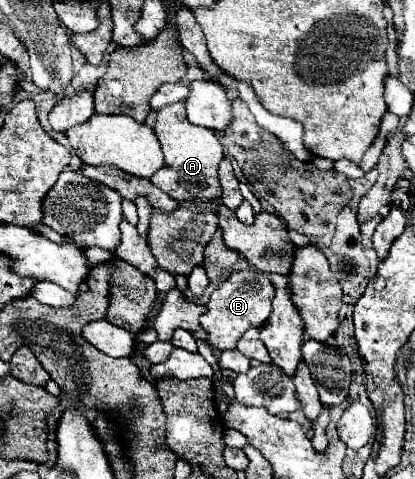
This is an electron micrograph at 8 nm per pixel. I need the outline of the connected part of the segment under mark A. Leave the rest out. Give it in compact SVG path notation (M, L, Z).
M175 102L157 110L155 134L161 142L161 150L165 154L165 162L161 170L157 170L151 180L163 192L167 192L175 200L211 200L221 196L221 184L217 178L217 166L223 158L223 148L213 130L195 126L187 120L185 104Z

